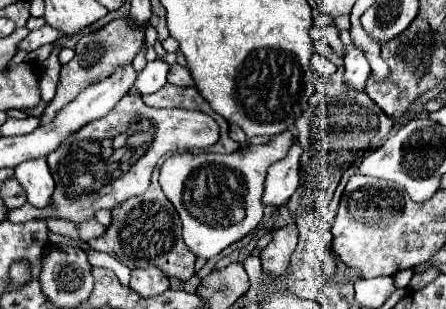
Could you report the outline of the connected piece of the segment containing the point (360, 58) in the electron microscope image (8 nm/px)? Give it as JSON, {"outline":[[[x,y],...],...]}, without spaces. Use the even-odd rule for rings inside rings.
{"outline":[[[341,32],[341,40],[343,40],[345,48],[347,48],[343,82],[347,84],[347,88],[351,88],[355,92],[365,92],[365,84],[367,84],[367,78],[371,74],[371,68],[369,68],[369,64],[365,60],[363,52],[353,46],[349,32]]]}

